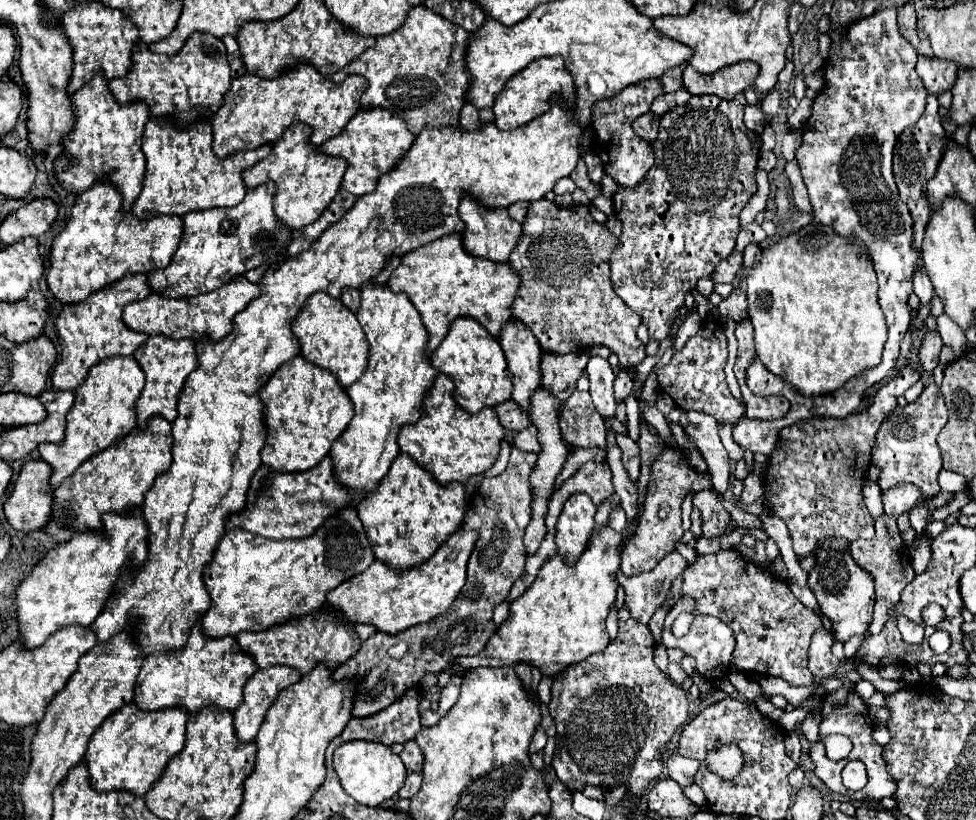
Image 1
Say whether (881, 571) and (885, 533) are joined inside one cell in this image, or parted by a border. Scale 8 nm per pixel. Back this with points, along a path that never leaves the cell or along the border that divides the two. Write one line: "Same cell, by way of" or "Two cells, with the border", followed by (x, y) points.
Same cell, by way of (886, 553)

